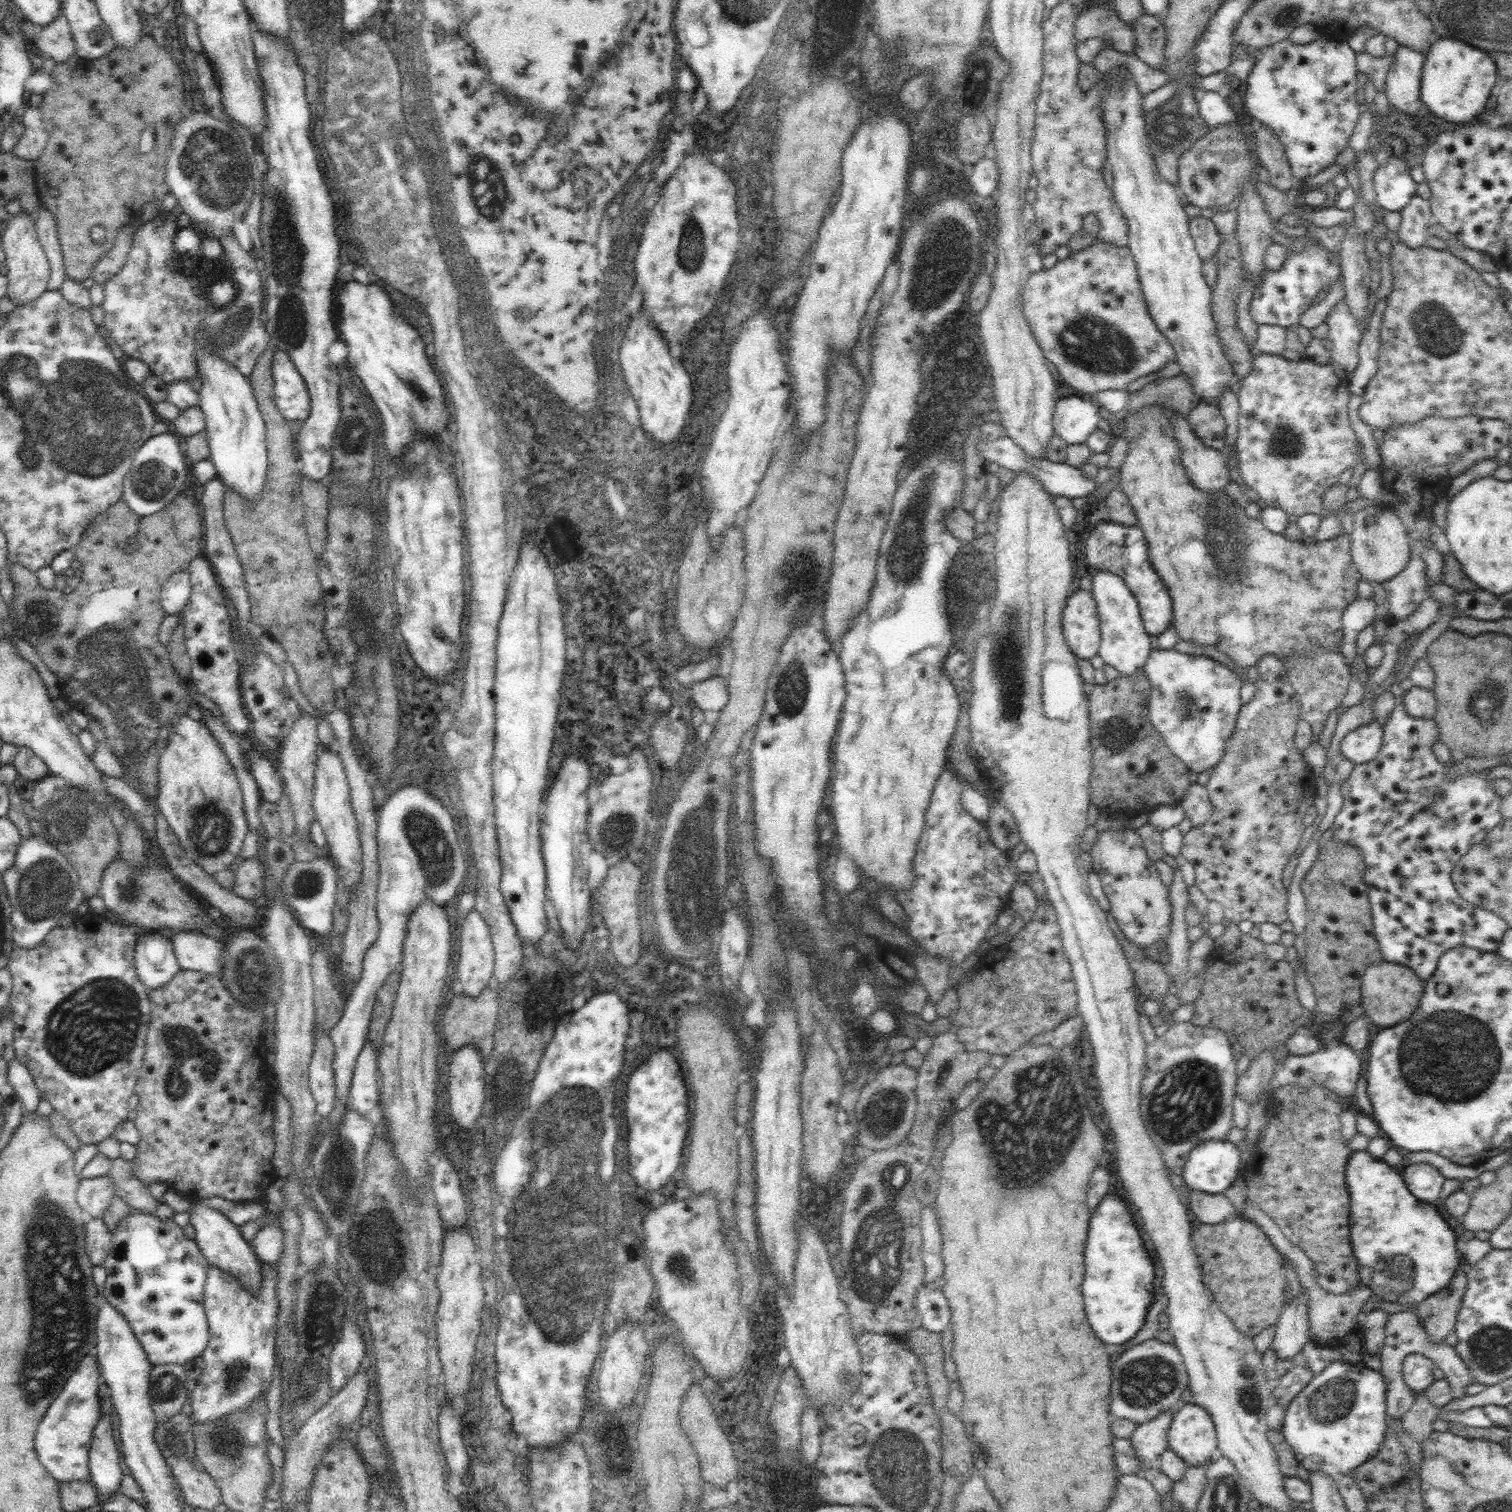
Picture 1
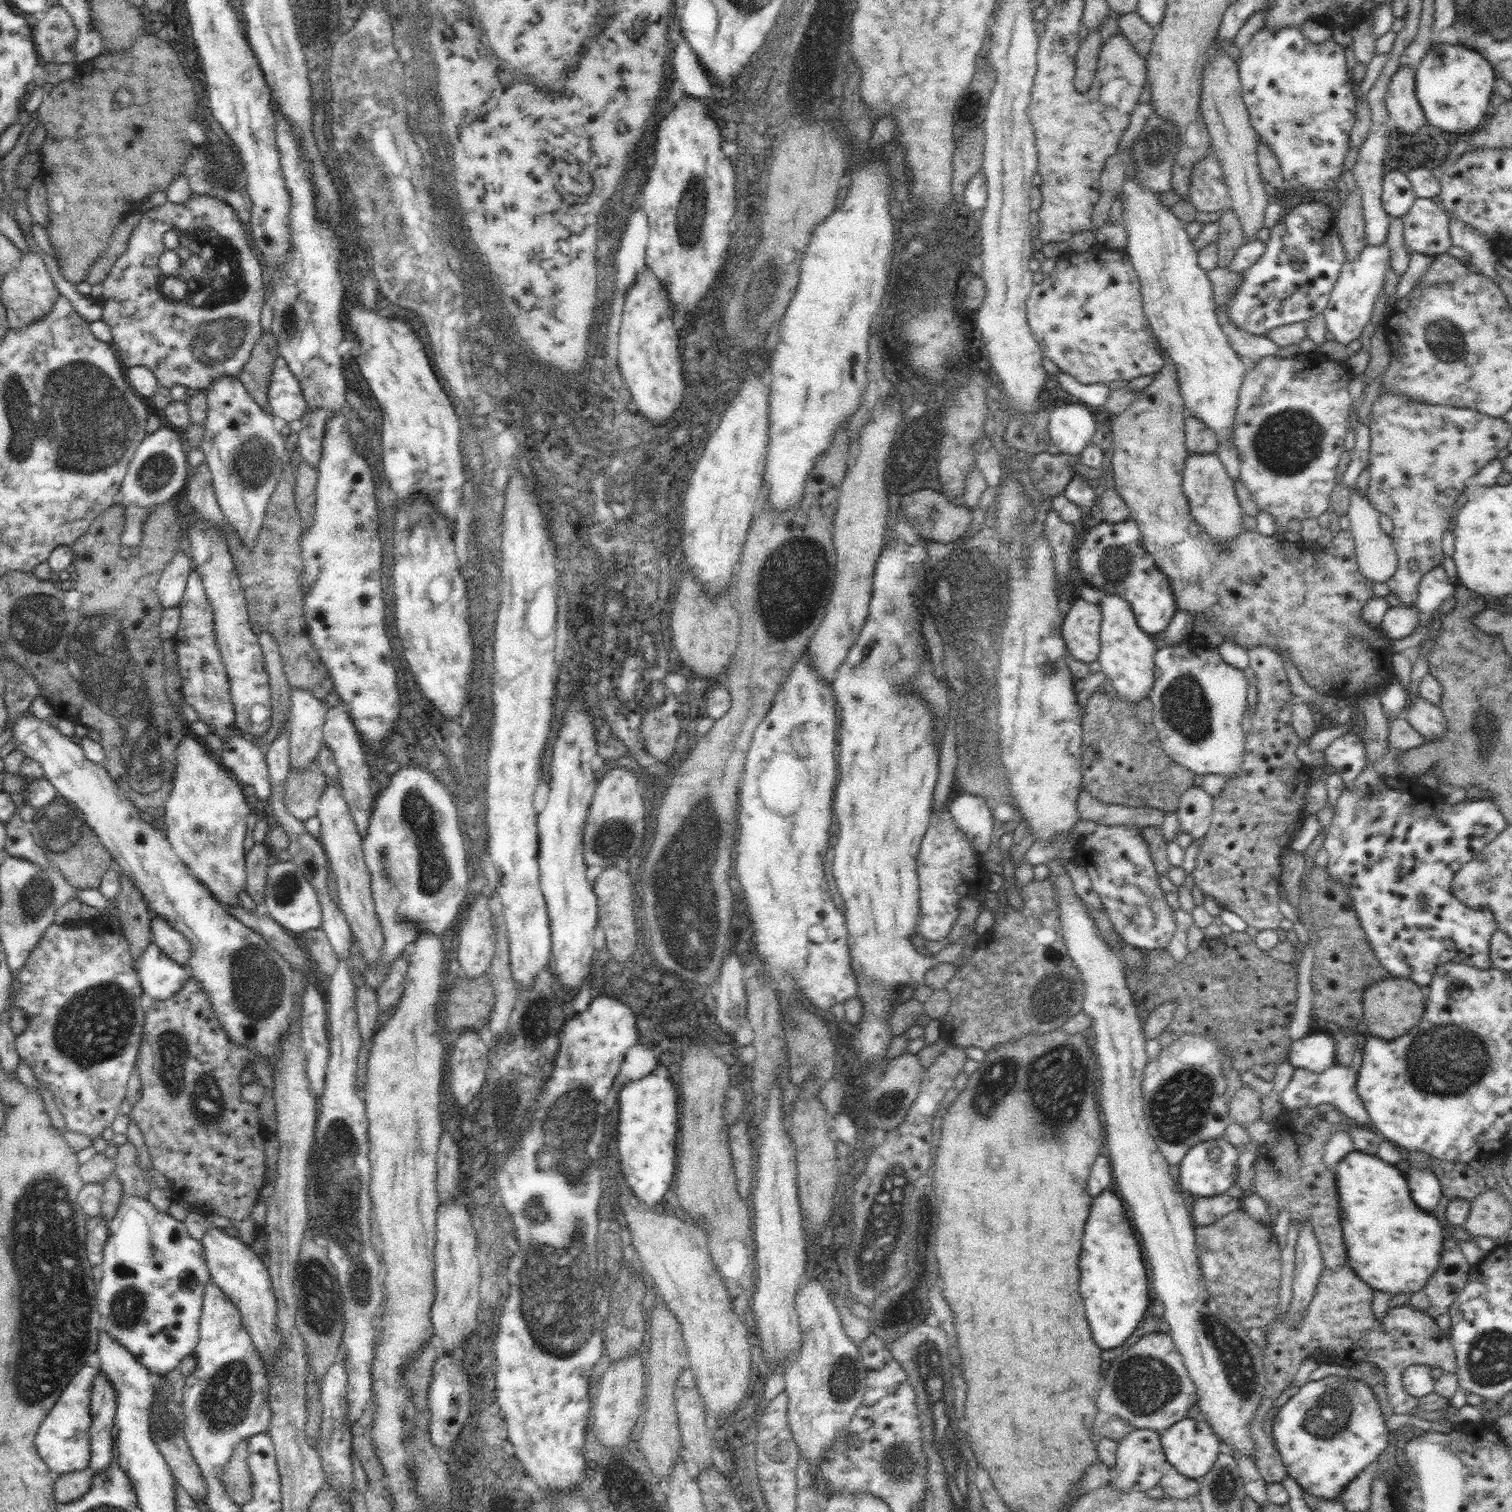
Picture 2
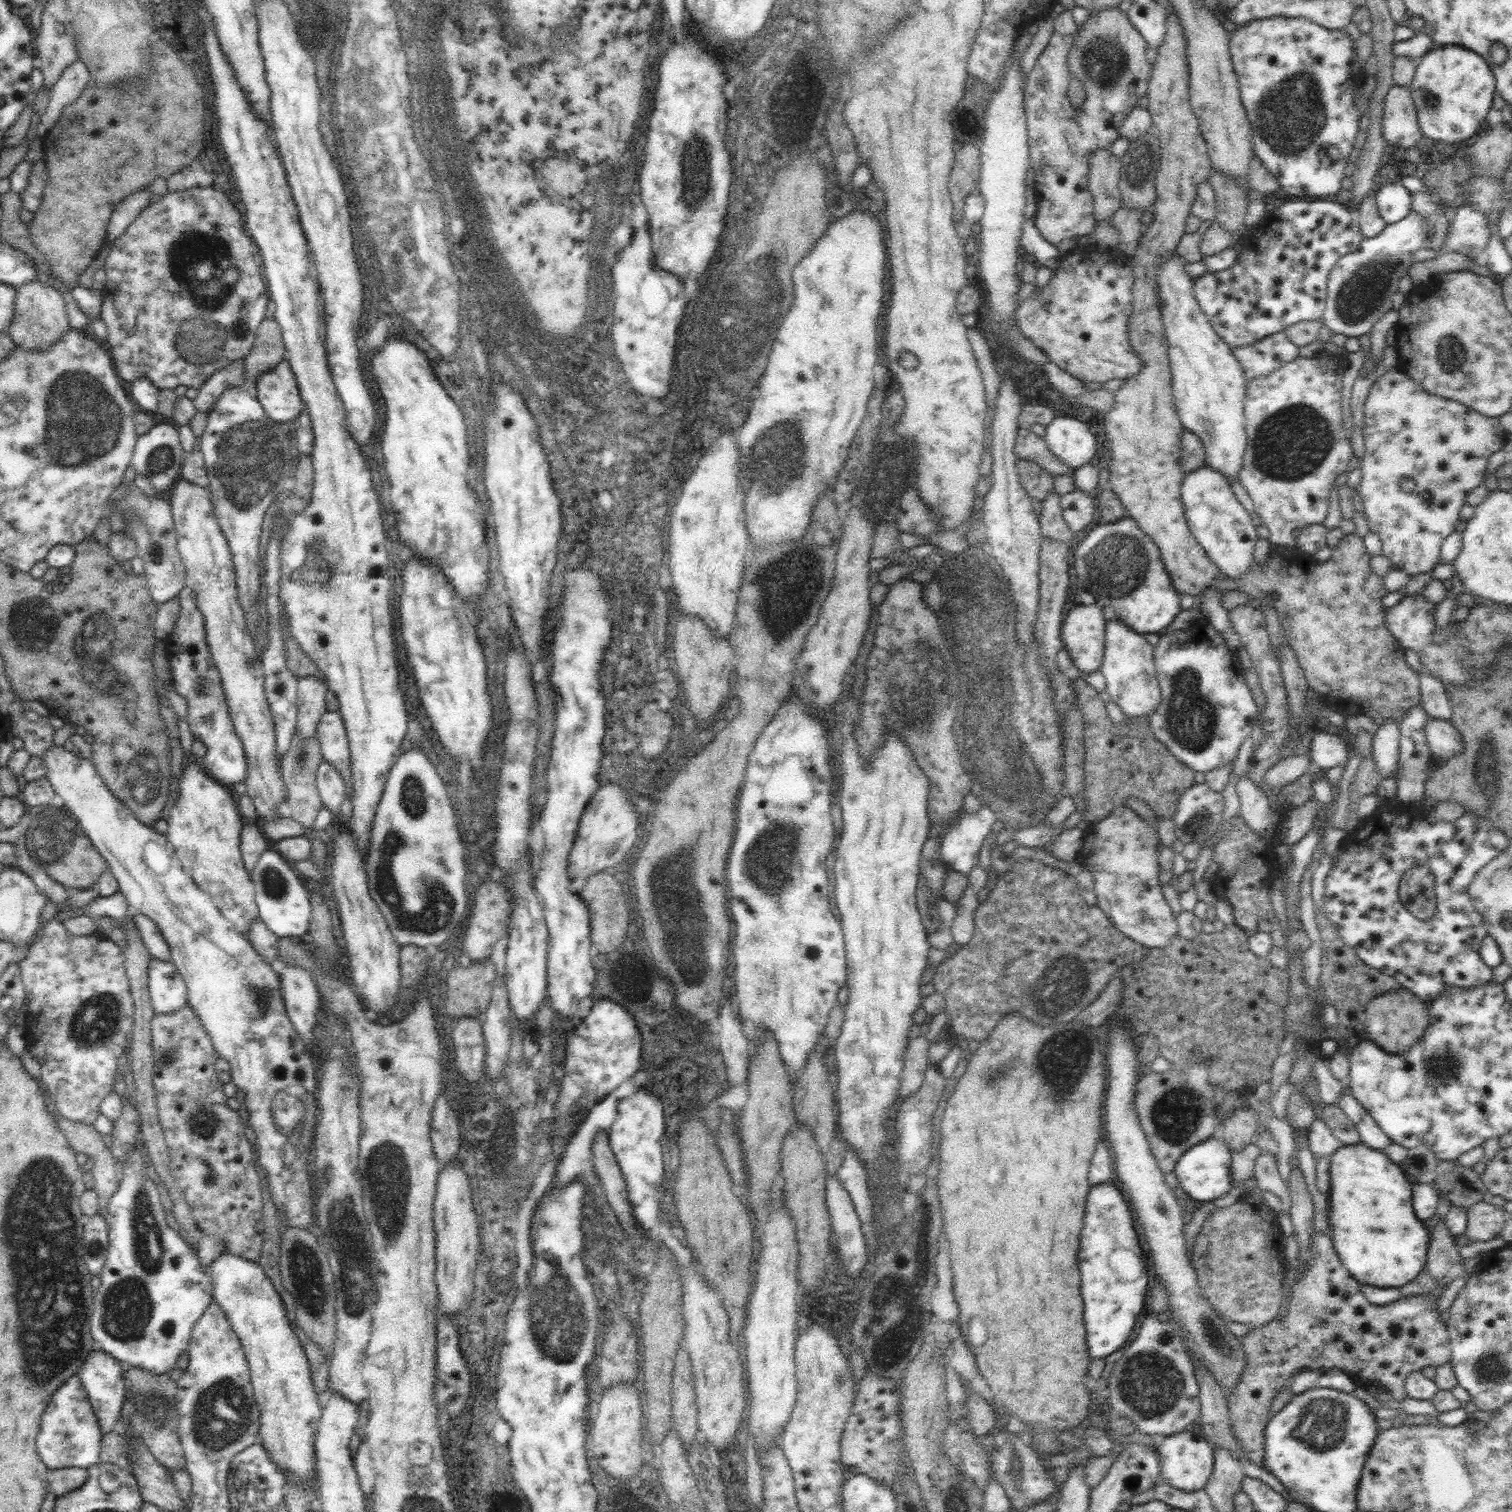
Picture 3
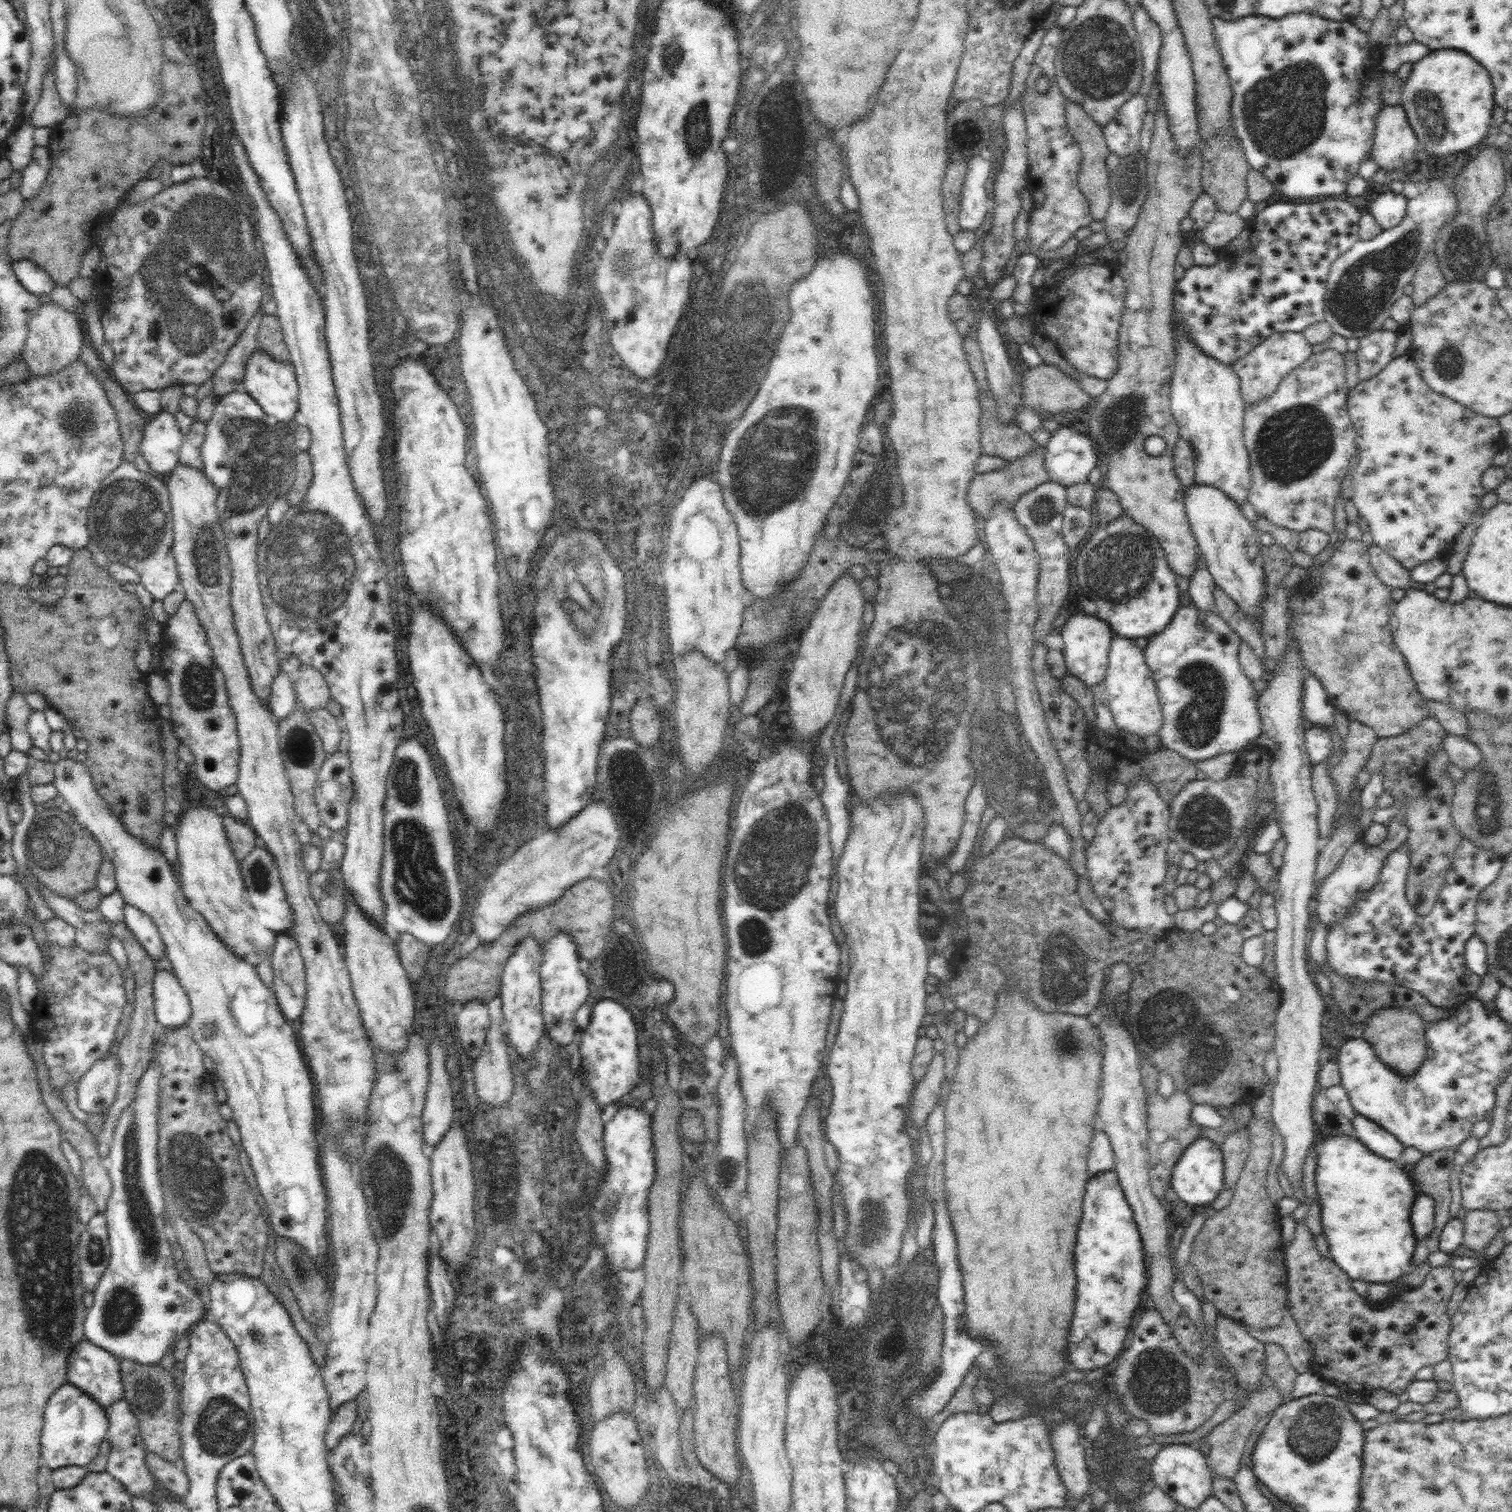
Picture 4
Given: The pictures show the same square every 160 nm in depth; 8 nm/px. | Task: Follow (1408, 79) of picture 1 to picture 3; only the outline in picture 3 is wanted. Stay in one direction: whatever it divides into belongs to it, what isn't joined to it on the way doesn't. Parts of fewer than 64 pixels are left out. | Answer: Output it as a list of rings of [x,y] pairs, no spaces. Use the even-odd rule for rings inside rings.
[[[1393,84],[1384,99],[1381,133],[1387,145],[1416,147],[1423,132],[1418,124],[1416,106],[1408,88]]]

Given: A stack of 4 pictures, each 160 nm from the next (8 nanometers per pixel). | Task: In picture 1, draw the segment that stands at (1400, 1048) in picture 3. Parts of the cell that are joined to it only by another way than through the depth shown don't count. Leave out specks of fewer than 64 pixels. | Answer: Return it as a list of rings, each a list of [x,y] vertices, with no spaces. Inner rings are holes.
[[[1384,958],[1367,967],[1361,984],[1361,1000],[1365,1015],[1373,1027],[1388,1028],[1410,1018],[1418,1009],[1425,989],[1425,981],[1408,966],[1390,962]]]

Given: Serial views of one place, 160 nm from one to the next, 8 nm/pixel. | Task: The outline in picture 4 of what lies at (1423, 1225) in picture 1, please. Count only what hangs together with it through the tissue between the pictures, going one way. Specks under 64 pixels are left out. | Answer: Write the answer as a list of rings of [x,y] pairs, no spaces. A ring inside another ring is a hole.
[[[1354,1134],[1320,1138],[1316,1152],[1315,1183],[1323,1234],[1328,1241],[1328,1255],[1351,1280],[1374,1284],[1400,1281],[1412,1271],[1417,1244],[1411,1213],[1418,1190],[1407,1167],[1372,1152]]]

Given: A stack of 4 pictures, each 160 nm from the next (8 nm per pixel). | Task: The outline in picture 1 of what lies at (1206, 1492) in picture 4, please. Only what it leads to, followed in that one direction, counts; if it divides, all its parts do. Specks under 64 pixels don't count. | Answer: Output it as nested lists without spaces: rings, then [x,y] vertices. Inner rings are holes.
[[[1181,1403],[1175,1410],[1167,1442],[1187,1466],[1204,1464],[1218,1455],[1213,1420],[1208,1411],[1196,1403]]]

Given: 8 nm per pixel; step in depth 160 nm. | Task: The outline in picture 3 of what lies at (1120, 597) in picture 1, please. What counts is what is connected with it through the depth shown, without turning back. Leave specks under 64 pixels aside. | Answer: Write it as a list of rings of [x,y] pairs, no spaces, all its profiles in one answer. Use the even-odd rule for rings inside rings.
[[[1118,616],[1106,623],[1105,647],[1102,666],[1107,692],[1128,718],[1149,717],[1161,701],[1161,688],[1157,681],[1154,646],[1144,634],[1128,628]]]

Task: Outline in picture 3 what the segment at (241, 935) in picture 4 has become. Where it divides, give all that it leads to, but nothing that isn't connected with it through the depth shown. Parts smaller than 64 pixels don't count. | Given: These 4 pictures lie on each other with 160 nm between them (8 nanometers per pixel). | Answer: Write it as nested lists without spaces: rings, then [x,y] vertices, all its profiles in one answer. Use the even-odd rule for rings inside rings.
[[[188,756],[187,759],[178,779],[178,800],[165,809],[167,839],[172,843],[184,872],[208,894],[221,915],[232,922],[236,932],[248,936],[251,924],[259,918],[259,908],[255,903],[251,874],[247,872],[241,857],[240,833],[243,824],[239,806],[202,765]]]

